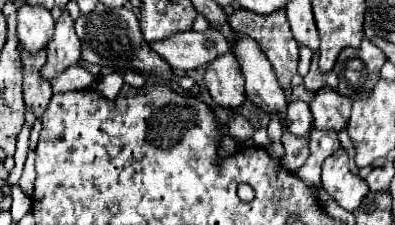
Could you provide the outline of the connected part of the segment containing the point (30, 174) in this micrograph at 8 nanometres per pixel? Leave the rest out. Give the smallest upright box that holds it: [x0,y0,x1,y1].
[20,152,36,194]

